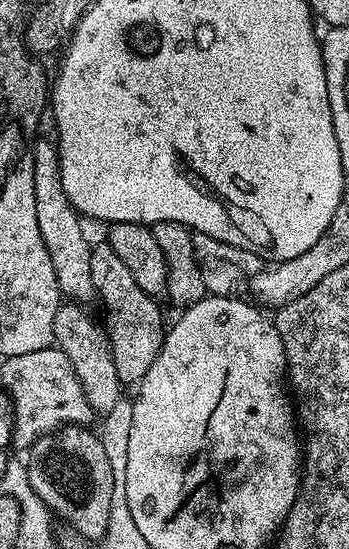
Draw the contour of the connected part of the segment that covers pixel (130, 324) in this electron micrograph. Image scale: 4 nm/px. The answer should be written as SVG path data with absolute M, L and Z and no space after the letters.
M106 242L97 243L90 254L90 274L94 278L96 295L99 303L104 303L102 323L108 334L108 348L112 351L114 368L118 370L121 385L139 385L140 379L154 366L154 358L158 358L158 350L162 350L166 320L160 313L157 297L146 294L138 282L134 282L134 274L122 263L122 258L114 254L114 250Z

